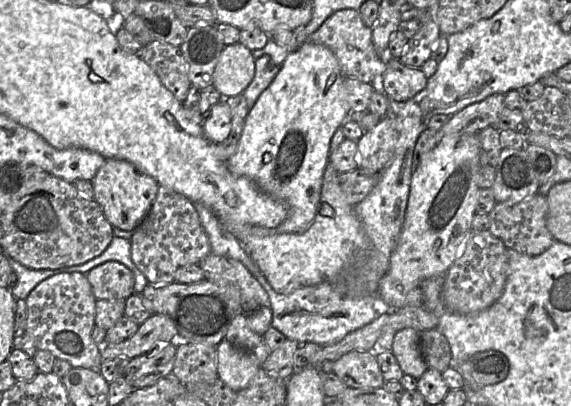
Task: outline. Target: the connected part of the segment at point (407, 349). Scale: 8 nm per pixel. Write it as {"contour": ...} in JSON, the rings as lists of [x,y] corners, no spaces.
{"contour":[[[414,328],[397,331],[391,349],[403,373],[416,379],[428,368],[421,351],[420,335],[420,331]]]}

